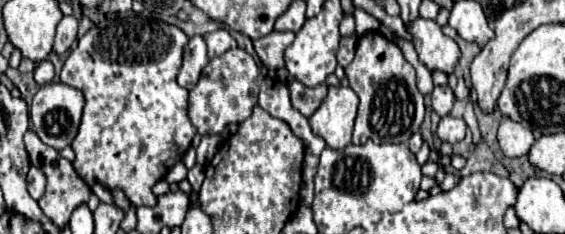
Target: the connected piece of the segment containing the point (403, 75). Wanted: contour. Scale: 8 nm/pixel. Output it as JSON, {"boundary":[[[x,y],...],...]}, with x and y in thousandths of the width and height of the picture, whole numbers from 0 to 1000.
{"boundary":[[[641,145],[630,188],[630,239],[627,256],[609,291],[612,333],[619,350],[619,376],[634,402],[637,453],[634,496],[627,530],[627,615],[644,615],[648,598],[658,598],[662,615],[683,615],[683,607],[722,607],[733,564],[740,564],[747,513],[750,513],[750,410],[736,376],[736,299],[719,265],[708,205],[687,171],[676,145]]]}

